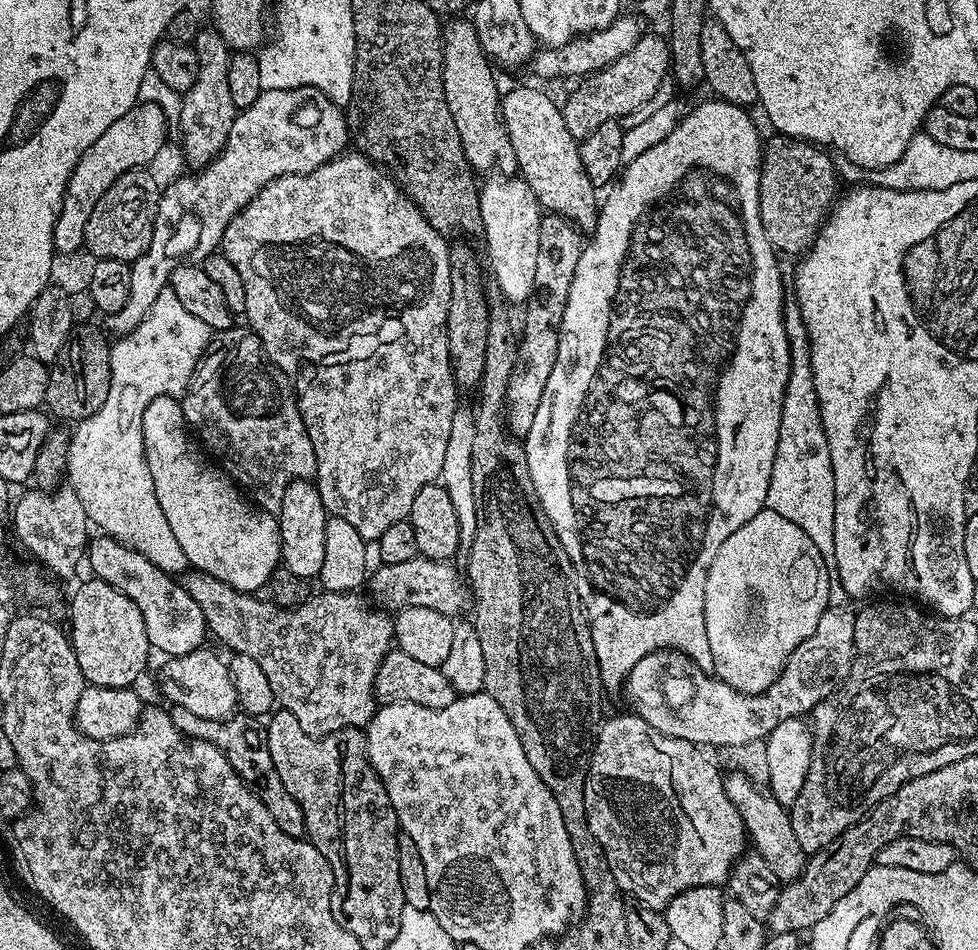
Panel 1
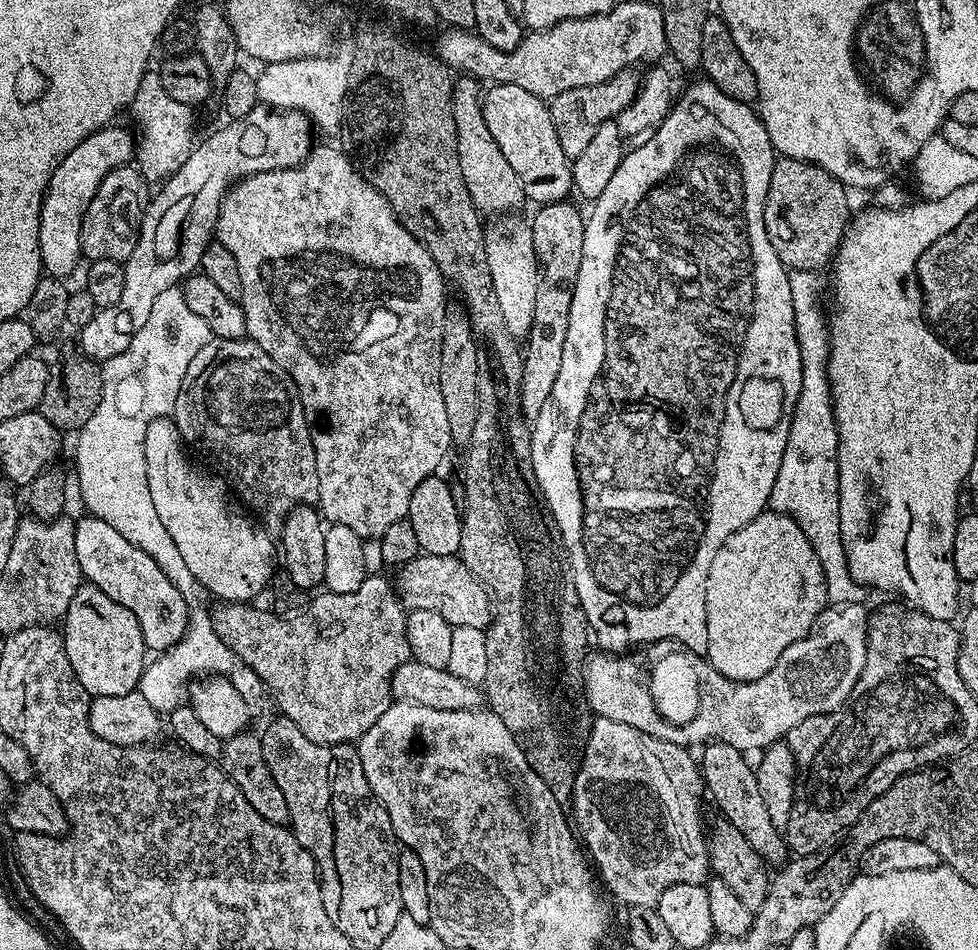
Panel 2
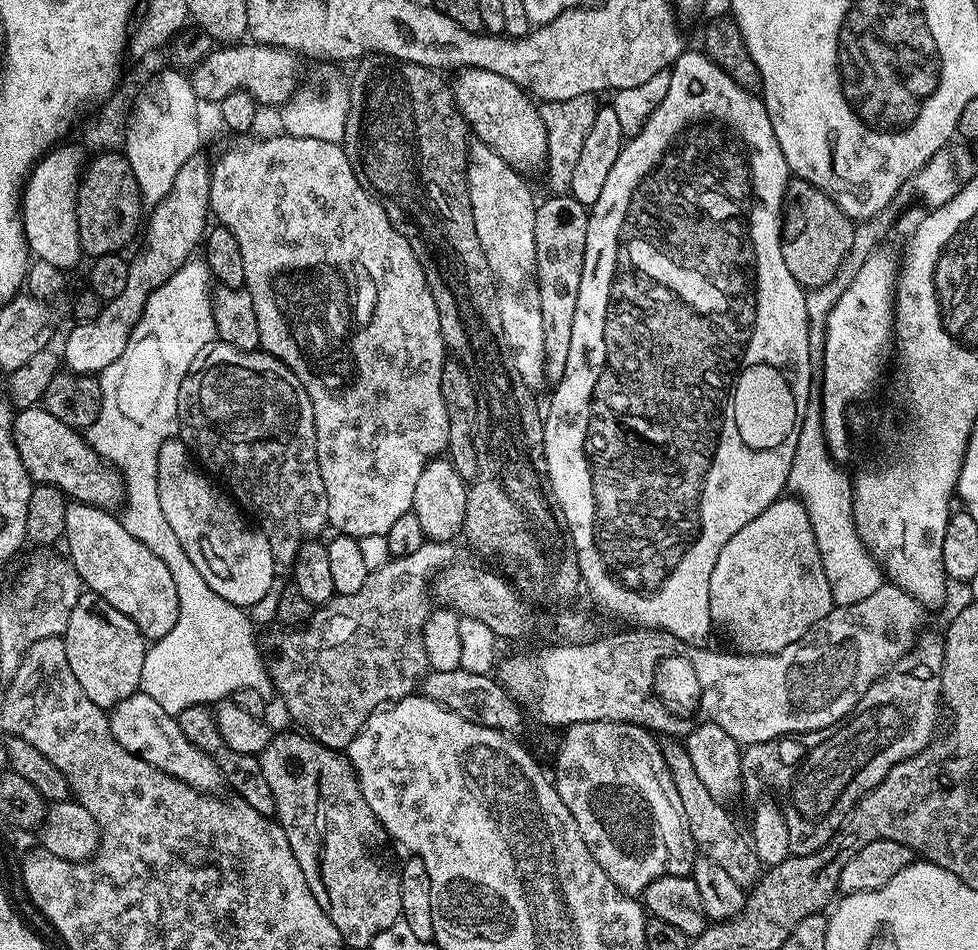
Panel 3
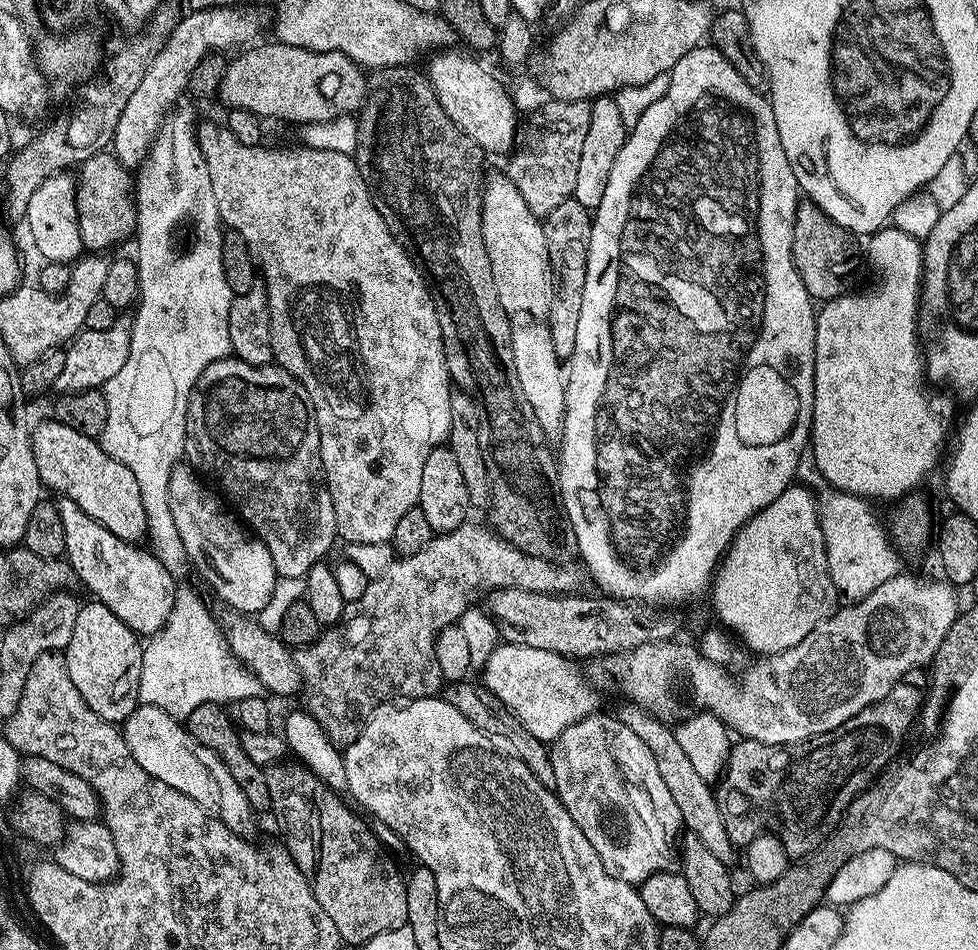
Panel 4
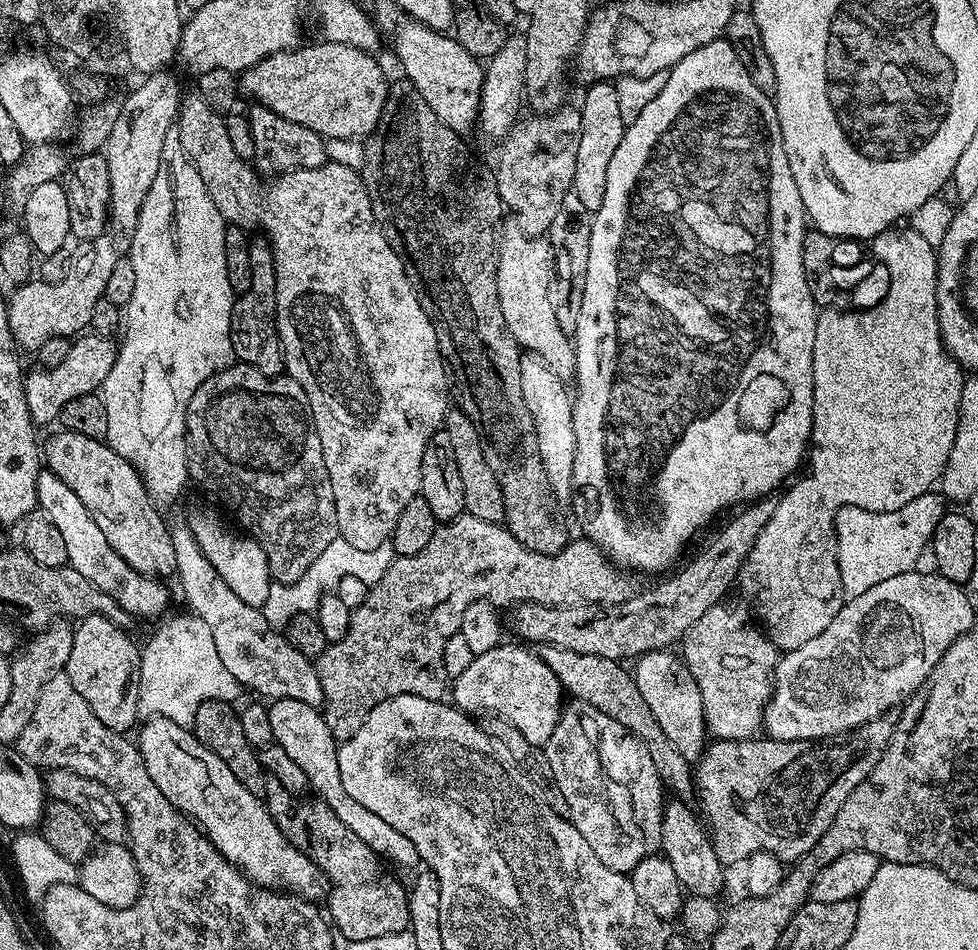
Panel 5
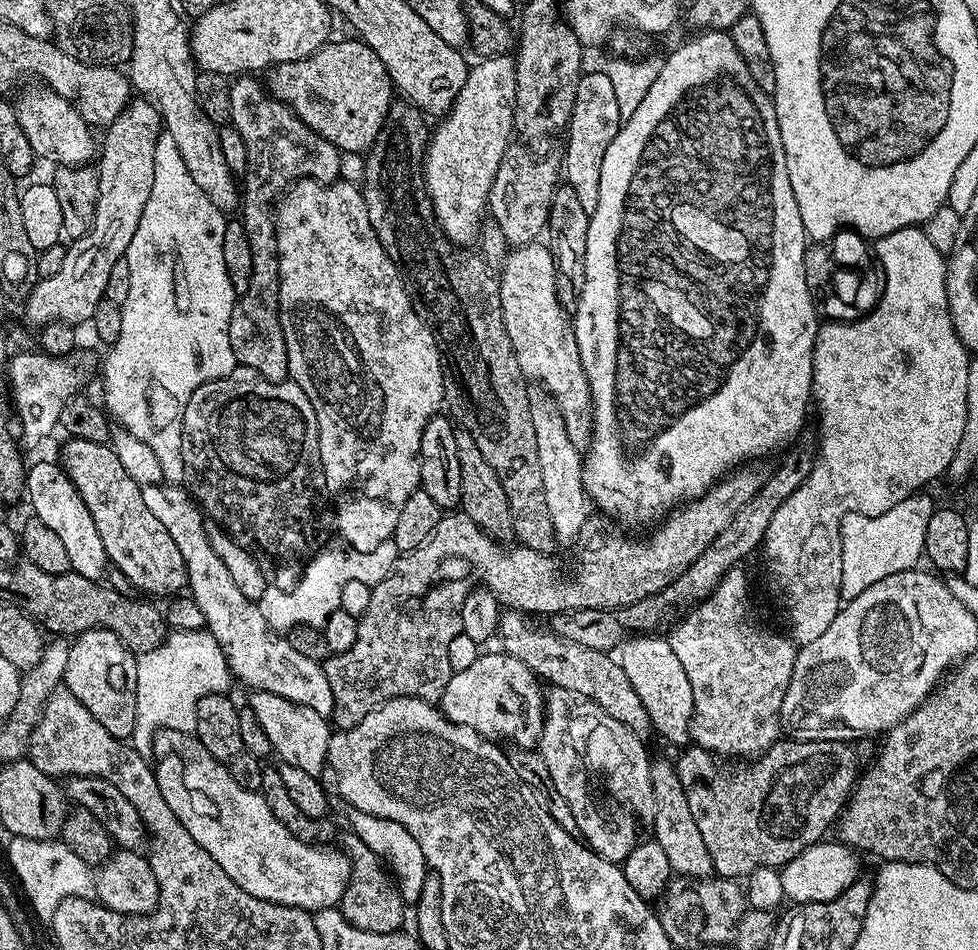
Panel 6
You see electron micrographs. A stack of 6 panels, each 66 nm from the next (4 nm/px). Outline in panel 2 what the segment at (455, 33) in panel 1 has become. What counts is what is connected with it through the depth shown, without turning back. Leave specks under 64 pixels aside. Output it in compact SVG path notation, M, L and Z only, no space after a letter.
M468 74L461 75L452 85L452 109L458 134L458 158L462 162L462 178L466 178L466 186L470 190L470 198L476 203L476 211L481 214L496 211L502 212L500 214L507 213L507 208L516 199L521 199L522 193L519 187L513 186L514 177L510 162L506 162L506 154L502 154L498 142L494 140L494 134L490 134L490 129L486 127L481 81Z

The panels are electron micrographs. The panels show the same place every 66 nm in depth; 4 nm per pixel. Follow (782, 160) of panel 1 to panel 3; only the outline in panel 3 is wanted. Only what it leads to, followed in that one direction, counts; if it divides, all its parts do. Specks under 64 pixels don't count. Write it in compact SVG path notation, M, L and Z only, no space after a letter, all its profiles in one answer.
M796 178L787 185L784 193L782 207L782 223L780 226L780 245L782 246L782 258L786 258L786 267L790 274L802 286L807 289L816 288L819 284L825 284L834 276L838 270L838 262L846 255L850 244L854 239L856 224L850 217L844 216L844 212L835 204L833 197L825 192L823 188L818 188L814 184Z

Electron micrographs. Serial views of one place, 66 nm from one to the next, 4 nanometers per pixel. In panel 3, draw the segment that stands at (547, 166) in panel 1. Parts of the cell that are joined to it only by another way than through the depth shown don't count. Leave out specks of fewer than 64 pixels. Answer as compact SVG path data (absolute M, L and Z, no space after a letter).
M476 69L459 73L460 81L454 84L456 106L464 115L464 123L469 125L475 137L483 144L489 144L513 170L521 174L529 174L540 163L548 160L548 130L544 124L544 116L539 112L537 101L529 96L523 88L519 88L510 78L502 78L502 74L490 74Z

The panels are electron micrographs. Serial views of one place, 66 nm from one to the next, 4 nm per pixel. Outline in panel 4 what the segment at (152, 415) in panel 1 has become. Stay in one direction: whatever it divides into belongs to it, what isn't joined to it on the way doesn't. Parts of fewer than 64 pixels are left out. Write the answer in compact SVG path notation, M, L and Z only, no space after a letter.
M178 466L171 469L168 506L174 526L178 526L178 538L182 538L182 546L186 546L189 565L204 575L205 582L230 607L259 614L262 606L270 602L270 594L278 579L270 550L245 527L235 511L224 512L221 497L213 492L190 469Z

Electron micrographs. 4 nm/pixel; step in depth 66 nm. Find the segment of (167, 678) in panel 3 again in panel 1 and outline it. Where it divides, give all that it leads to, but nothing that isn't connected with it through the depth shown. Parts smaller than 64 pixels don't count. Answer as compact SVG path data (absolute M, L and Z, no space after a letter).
M172 287L163 288L154 298L154 306L150 306L150 314L142 318L142 322L129 336L117 339L111 345L110 354L110 390L106 394L106 402L90 418L79 421L71 433L70 454L68 455L67 483L78 494L78 502L82 502L82 510L86 510L89 521L100 527L103 535L111 536L122 546L130 550L138 550L142 558L150 558L154 566L169 574L183 574L189 571L190 565L186 554L182 554L182 546L178 538L174 538L174 530L170 530L170 522L166 522L166 514L162 514L162 506L158 506L158 494L154 494L154 478L150 478L150 466L144 457L144 439L142 438L142 414L150 402L159 396L183 397L184 389L200 357L204 355L214 333L190 310L182 307Z

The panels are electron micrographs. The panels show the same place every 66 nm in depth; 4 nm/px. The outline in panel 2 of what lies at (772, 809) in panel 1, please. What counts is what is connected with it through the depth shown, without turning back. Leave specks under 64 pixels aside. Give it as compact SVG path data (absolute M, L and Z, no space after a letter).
M712 742L703 749L702 775L704 777L707 795L712 795L714 803L720 807L720 812L727 823L733 824L737 830L758 850L758 854L769 865L780 866L789 859L790 849L785 833L774 826L770 818L770 810L766 810L766 802L762 798L762 790L758 788L756 769L747 764L745 753L739 752L734 746Z

